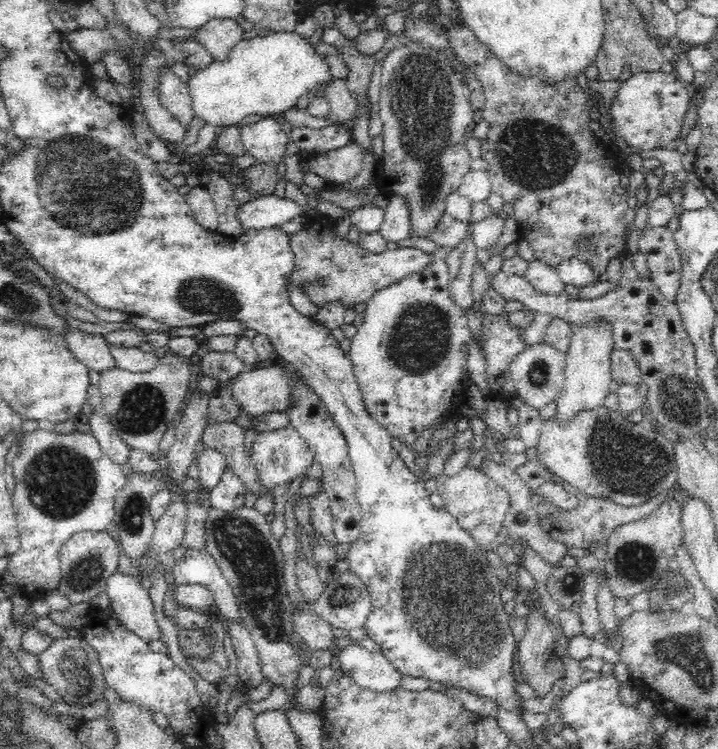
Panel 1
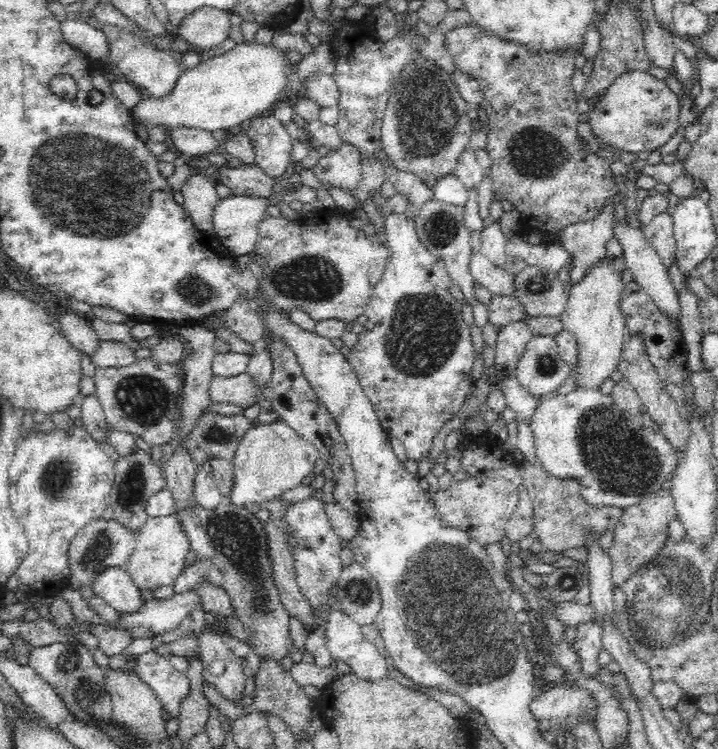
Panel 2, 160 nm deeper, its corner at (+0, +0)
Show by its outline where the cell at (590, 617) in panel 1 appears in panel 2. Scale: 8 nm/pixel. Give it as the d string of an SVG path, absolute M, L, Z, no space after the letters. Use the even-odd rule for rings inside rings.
M593 620L576 626L575 641L571 646L580 657L581 671L594 678L602 667L598 663L598 654L602 648L602 626Z

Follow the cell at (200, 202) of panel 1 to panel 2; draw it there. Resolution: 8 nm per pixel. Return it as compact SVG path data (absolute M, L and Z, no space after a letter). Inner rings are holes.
M195 172L181 188L185 210L200 231L211 232L214 228L213 208L220 199L215 185L206 176Z

